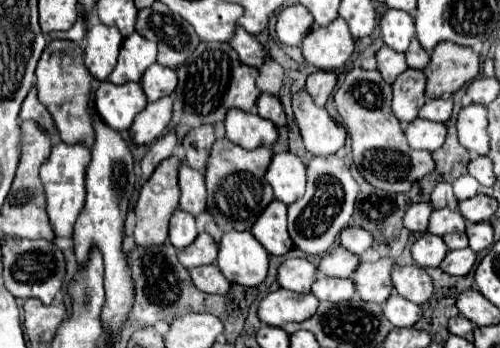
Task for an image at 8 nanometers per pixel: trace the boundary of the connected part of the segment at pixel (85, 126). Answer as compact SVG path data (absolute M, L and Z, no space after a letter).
M59 39L49 41L41 59L39 59L35 77L37 77L35 79L37 97L51 113L61 141L67 145L81 143L85 147L91 147L95 141L95 133L93 133L87 103L91 103L93 77L87 71L87 67L83 65L83 49L73 41L59 41Z

